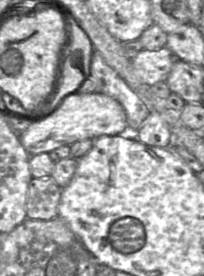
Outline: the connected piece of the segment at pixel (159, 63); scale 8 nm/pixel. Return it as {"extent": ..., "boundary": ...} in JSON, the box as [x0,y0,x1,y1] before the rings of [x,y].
{"extent":[132,46,176,85],"boundary":[[[166,46],[157,50],[145,50],[132,59],[133,68],[144,83],[154,85],[166,81],[176,56]]]}

